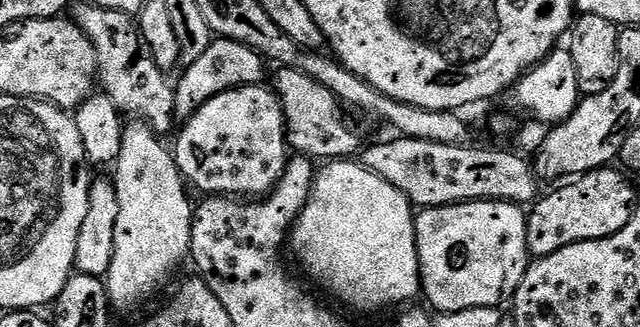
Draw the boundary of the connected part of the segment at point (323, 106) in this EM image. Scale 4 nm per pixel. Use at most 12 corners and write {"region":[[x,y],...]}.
{"region":[[292,66],[273,89],[287,144],[312,160],[352,157],[344,103]]}

